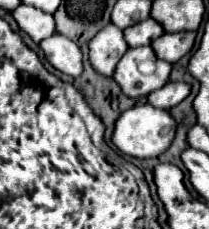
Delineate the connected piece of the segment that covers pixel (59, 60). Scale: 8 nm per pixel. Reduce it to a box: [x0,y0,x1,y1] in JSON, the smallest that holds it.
[40,35,84,77]

